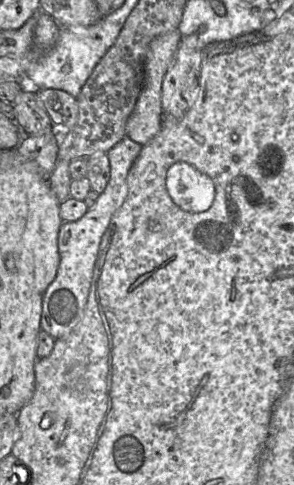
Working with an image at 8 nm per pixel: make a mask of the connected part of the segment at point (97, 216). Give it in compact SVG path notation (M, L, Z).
M125 136L108 152L110 179L95 204L78 220L62 222L58 233L60 262L54 280L47 287L42 299L40 326L54 339L67 336L81 321L87 304L94 267L102 236L113 214L122 206L127 195L127 175L139 156L142 145Z

